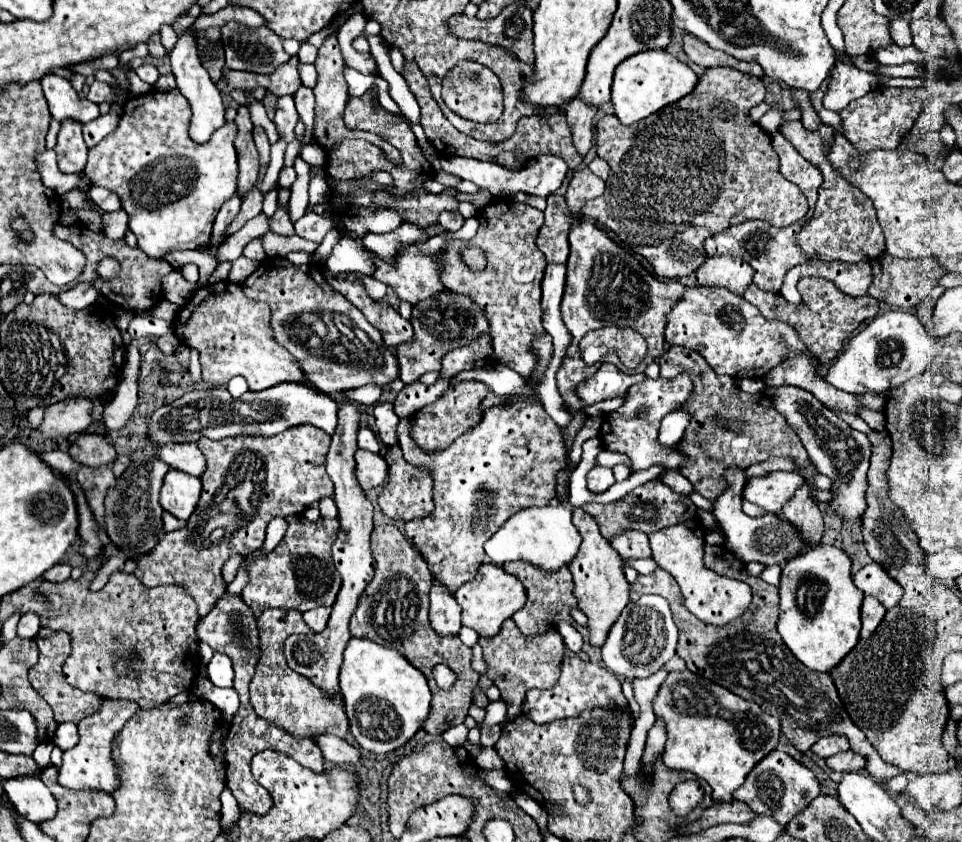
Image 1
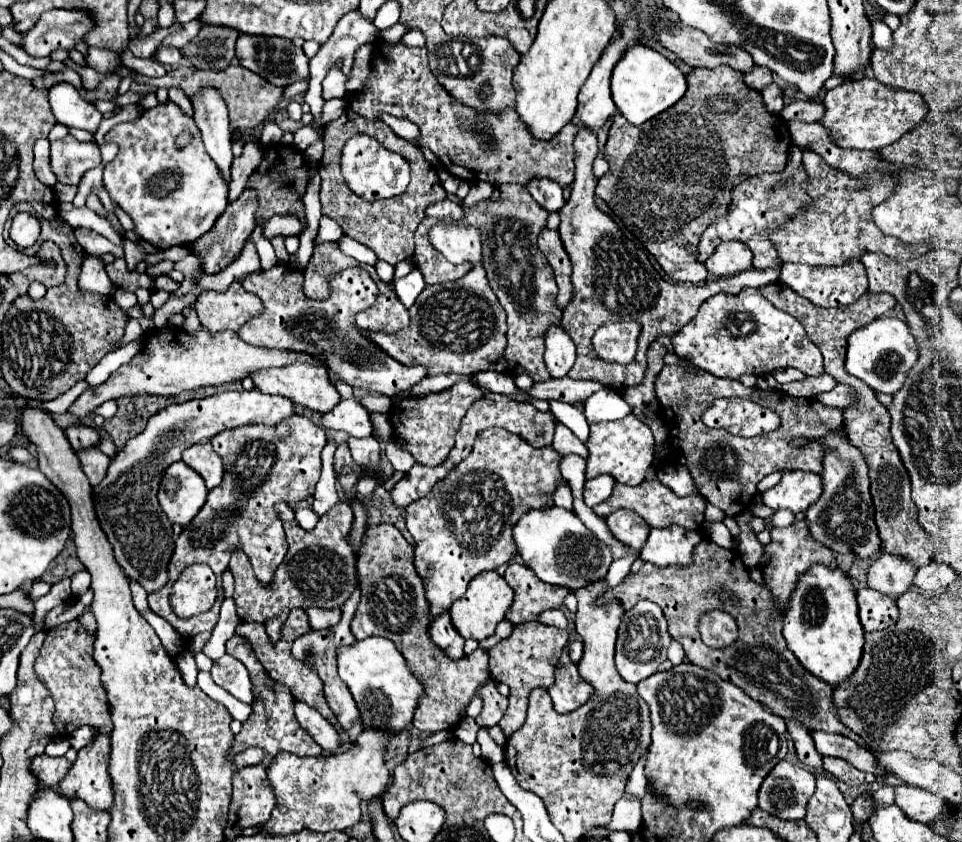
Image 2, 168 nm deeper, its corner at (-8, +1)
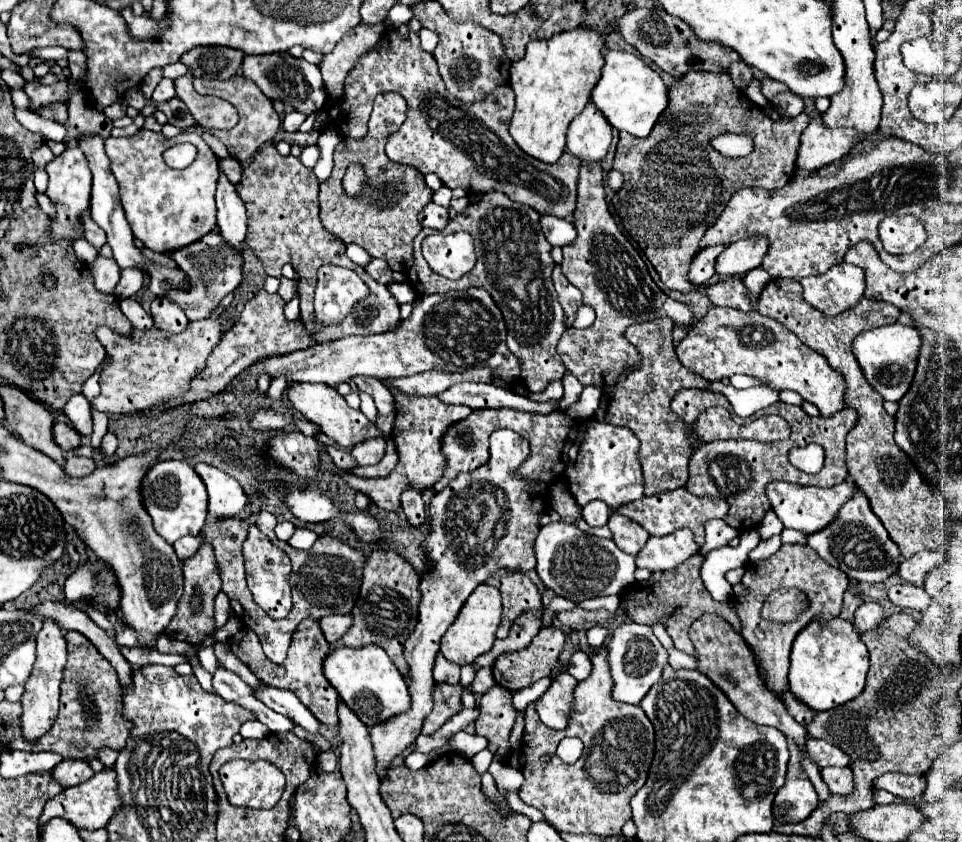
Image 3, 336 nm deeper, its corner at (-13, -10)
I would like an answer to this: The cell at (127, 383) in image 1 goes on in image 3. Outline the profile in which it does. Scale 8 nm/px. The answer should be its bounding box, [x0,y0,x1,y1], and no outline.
[101,432,118,455]

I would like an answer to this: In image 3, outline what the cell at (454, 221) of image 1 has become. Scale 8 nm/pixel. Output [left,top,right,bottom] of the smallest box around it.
[419,202,449,230]

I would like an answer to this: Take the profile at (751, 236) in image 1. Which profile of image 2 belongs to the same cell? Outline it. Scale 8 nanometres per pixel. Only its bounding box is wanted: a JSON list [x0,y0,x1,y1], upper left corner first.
[698,145,813,269]

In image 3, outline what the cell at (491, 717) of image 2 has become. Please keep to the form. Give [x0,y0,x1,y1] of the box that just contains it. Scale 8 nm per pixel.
[475,684,517,764]

